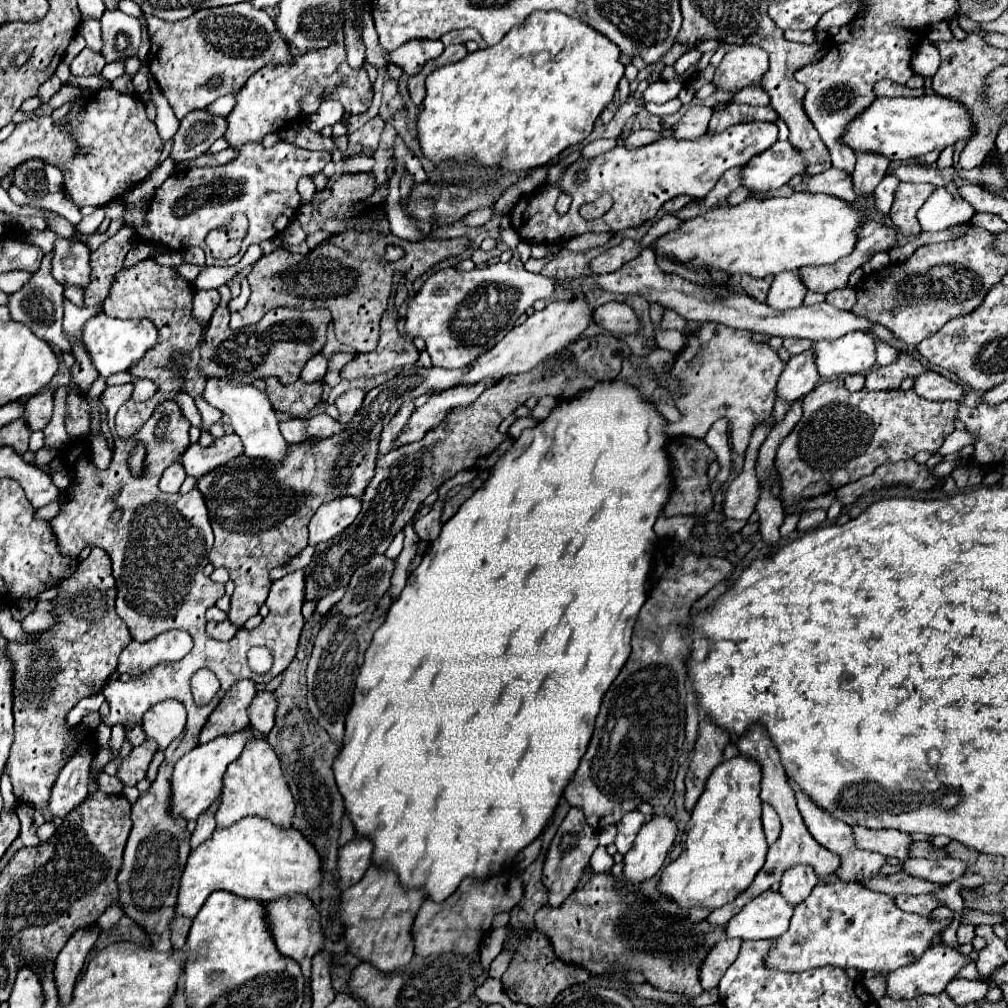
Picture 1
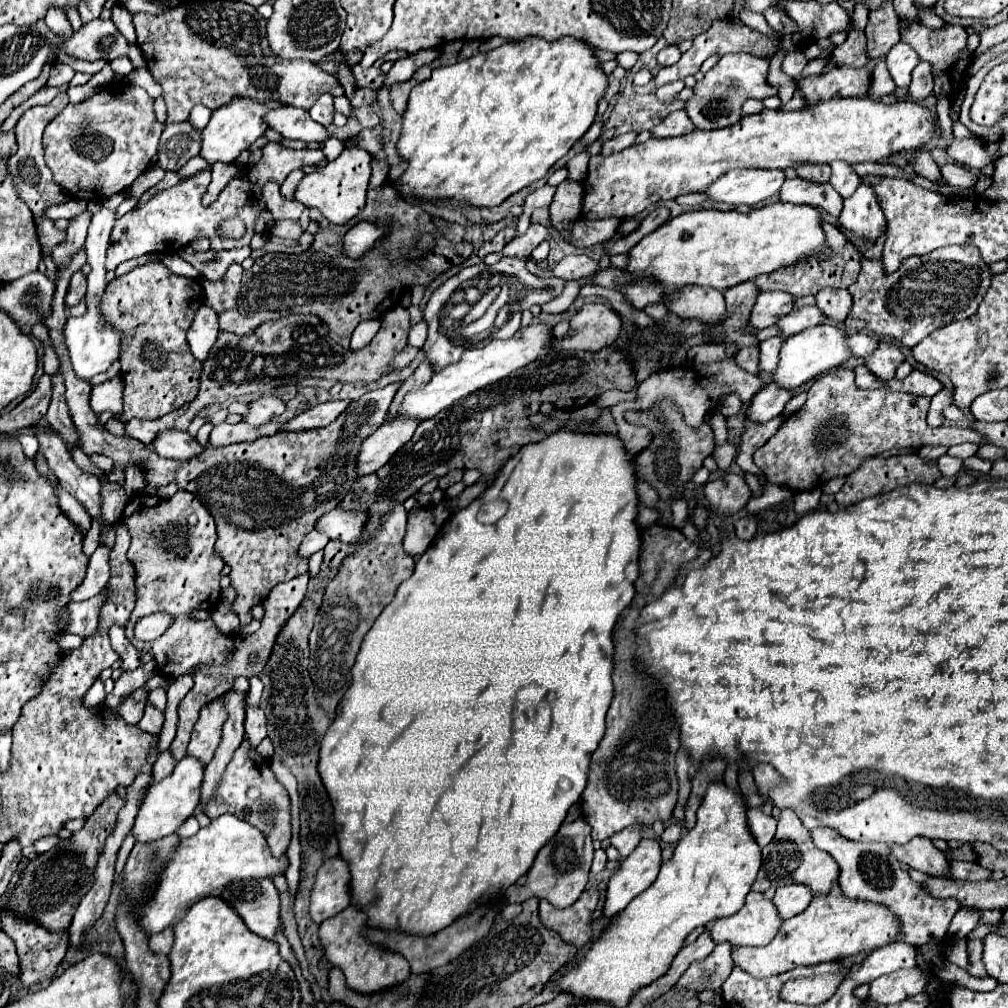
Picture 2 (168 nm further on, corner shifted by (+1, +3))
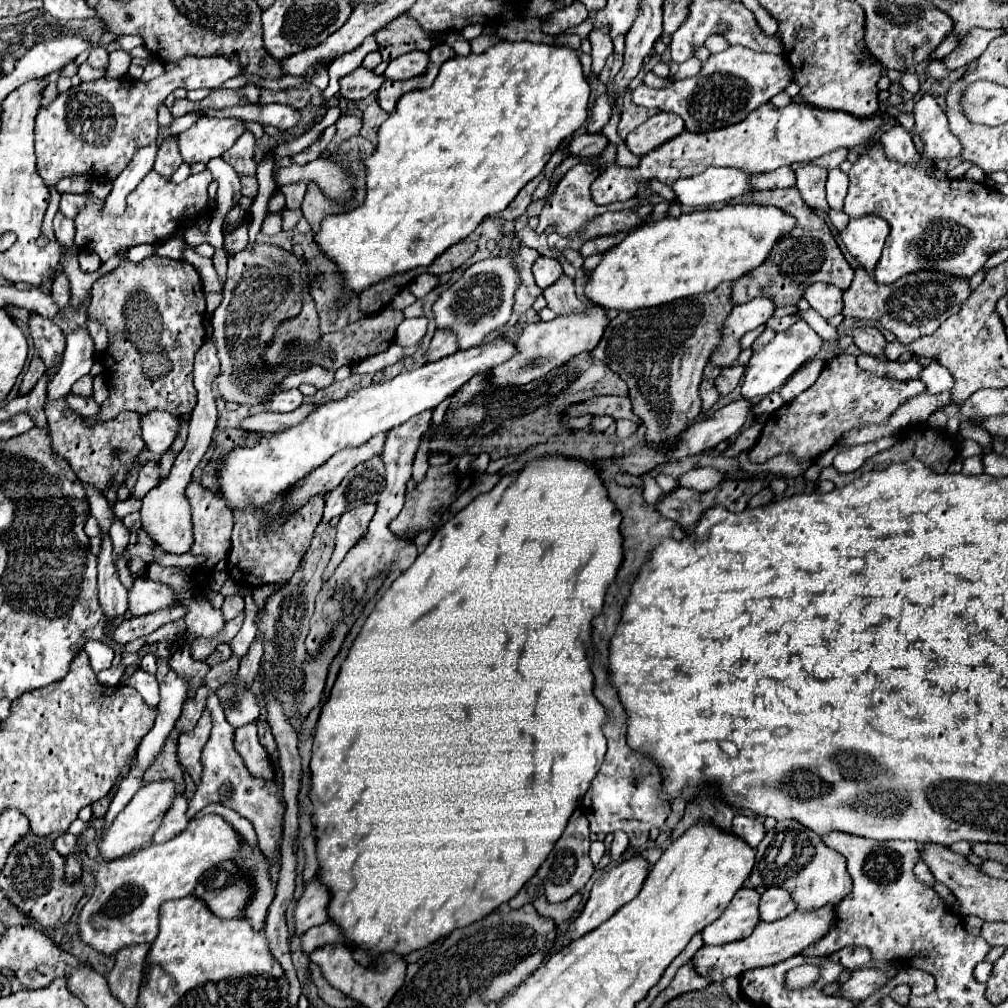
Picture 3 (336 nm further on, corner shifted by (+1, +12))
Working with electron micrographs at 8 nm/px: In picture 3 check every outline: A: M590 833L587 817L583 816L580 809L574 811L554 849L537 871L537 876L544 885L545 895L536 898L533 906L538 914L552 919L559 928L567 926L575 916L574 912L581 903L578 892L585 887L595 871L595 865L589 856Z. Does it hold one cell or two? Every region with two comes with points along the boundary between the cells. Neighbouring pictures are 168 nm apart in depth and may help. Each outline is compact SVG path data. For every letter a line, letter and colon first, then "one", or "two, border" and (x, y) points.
A: two, border (577, 893), (559, 902), (549, 902), (544, 895)

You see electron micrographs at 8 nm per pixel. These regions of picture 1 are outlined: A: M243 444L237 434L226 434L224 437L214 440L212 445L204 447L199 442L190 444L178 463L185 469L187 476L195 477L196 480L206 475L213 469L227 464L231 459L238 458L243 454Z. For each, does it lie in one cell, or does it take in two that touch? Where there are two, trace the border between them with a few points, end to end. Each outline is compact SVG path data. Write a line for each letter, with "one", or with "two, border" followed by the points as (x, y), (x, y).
A: one

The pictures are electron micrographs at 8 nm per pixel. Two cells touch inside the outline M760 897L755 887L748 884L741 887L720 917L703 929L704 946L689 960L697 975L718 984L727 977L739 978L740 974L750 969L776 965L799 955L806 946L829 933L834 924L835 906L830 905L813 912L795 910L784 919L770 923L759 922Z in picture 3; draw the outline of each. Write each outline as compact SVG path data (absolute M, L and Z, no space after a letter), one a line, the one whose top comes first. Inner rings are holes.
M748 884L741 887L720 917L703 929L703 944L720 946L750 936L759 923L760 897L755 887Z
M827 905L826 908L813 912L795 910L784 919L778 921L759 922L752 930L750 936L741 941L734 941L720 946L704 945L694 953L689 961L697 975L706 978L708 982L718 984L727 977L737 977L740 974L755 968L776 965L790 957L799 955L806 946L818 941L829 933L835 920L835 906Z

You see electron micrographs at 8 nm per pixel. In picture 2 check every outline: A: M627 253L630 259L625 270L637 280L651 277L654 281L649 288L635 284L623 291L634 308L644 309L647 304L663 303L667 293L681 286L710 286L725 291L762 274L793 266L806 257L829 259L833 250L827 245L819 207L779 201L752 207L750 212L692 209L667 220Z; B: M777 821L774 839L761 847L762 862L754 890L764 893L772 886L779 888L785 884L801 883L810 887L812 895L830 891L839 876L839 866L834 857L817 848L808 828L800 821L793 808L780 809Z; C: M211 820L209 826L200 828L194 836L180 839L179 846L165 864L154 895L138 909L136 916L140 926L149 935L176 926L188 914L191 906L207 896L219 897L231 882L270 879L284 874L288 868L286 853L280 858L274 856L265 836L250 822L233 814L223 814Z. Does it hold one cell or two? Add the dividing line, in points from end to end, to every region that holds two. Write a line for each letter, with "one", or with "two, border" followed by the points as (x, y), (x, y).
A: one
B: one
C: one

